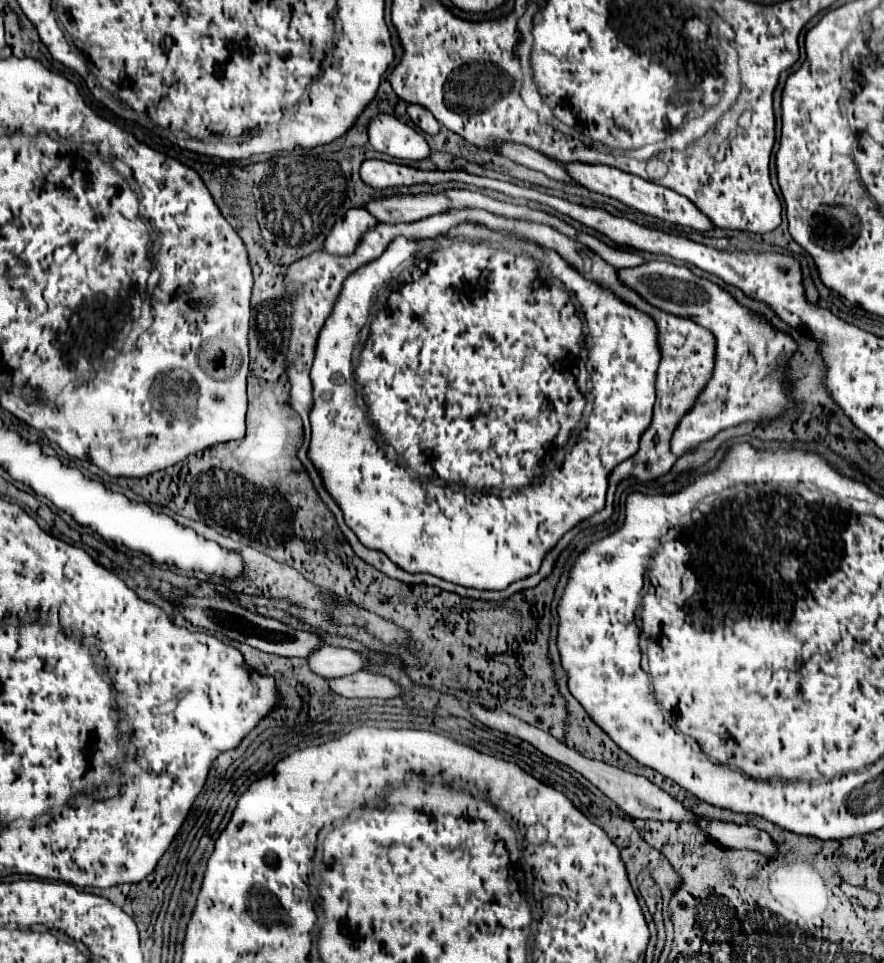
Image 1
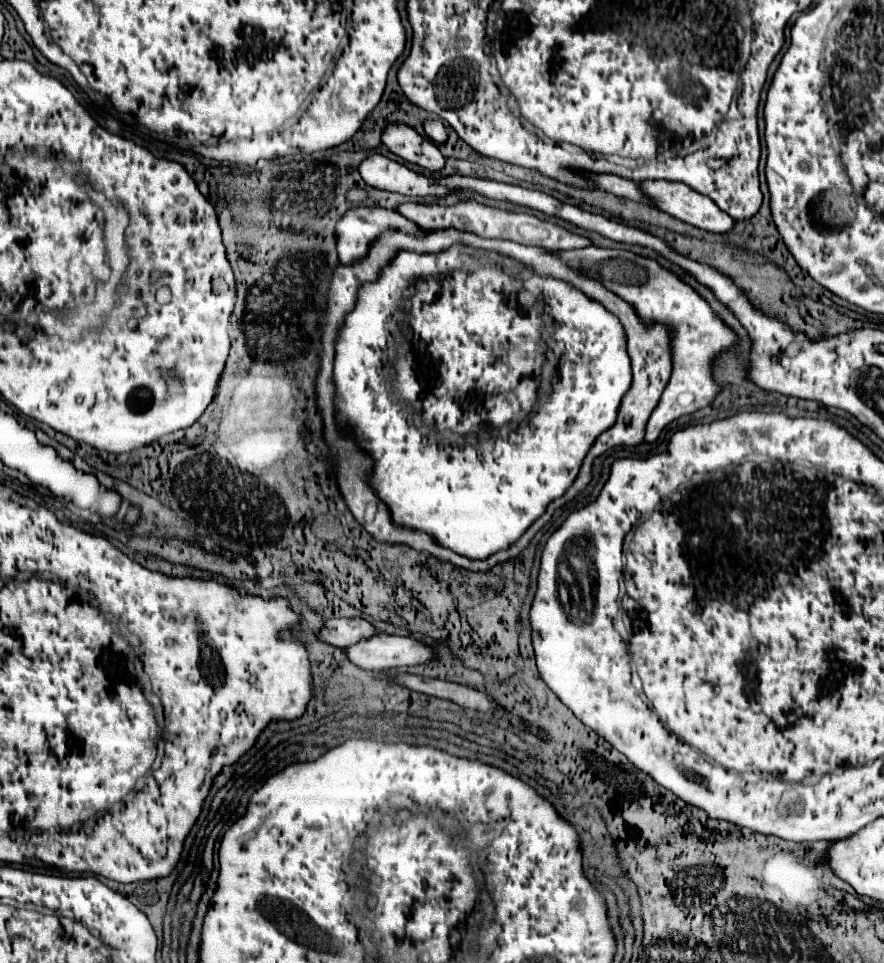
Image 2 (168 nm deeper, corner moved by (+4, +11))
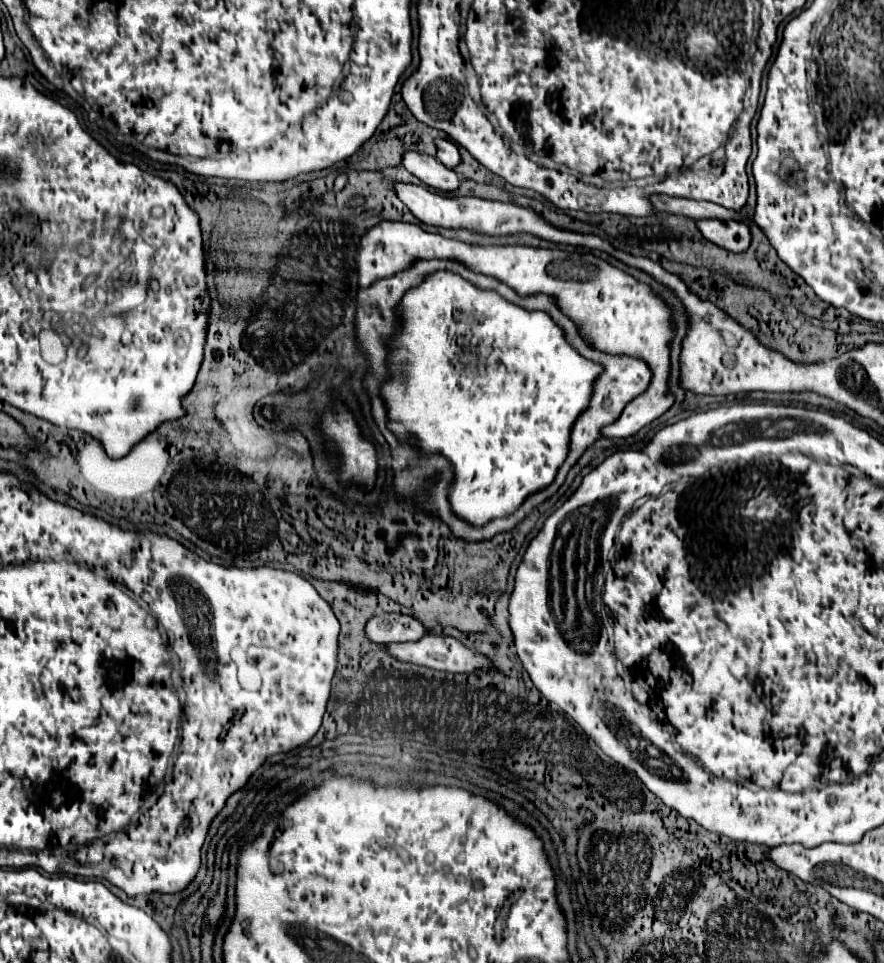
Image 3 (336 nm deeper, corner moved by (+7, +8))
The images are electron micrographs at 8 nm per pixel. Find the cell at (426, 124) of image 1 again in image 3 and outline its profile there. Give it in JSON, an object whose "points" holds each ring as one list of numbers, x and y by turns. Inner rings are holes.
{"points":[[436,139,434,141,436,143,436,147,438,147,438,159,446,165,446,167,456,167,458,163,460,163,460,153,458,153,458,147,452,143,452,141,448,141,448,139]]}

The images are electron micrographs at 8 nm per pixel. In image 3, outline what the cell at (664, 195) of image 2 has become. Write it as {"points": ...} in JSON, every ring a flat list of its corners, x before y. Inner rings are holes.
{"points":[[698,219,696,227,700,229,700,233,708,241,712,241,712,243,728,249,728,251,740,253,740,251,746,251,748,245,750,245,750,229,742,221,734,221,734,219,728,219,728,221]]}

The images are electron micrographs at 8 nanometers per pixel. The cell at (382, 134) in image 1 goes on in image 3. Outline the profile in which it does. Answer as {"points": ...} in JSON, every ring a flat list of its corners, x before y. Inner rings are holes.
{"points":[[406,151,402,155,402,165,412,175,416,175,422,183,426,183,428,187,434,187,434,189,454,191,460,183,458,175,452,169,442,165,436,157,420,153,420,151]]}

